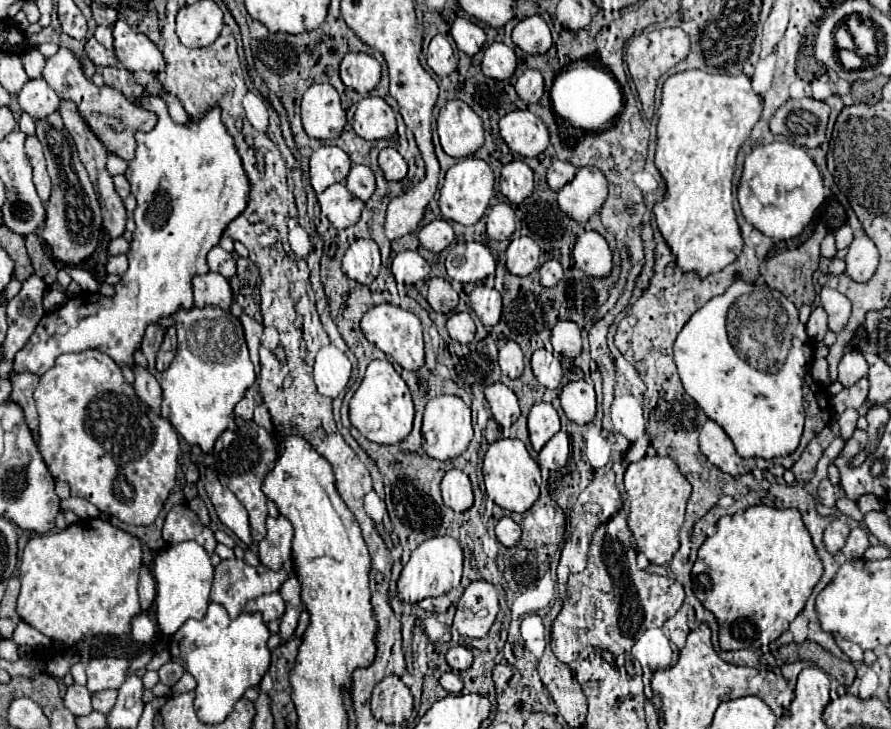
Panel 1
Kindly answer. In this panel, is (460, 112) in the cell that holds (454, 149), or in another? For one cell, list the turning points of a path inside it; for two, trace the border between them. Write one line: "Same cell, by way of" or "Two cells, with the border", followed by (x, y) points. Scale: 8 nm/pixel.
Same cell, by way of (476, 133)

